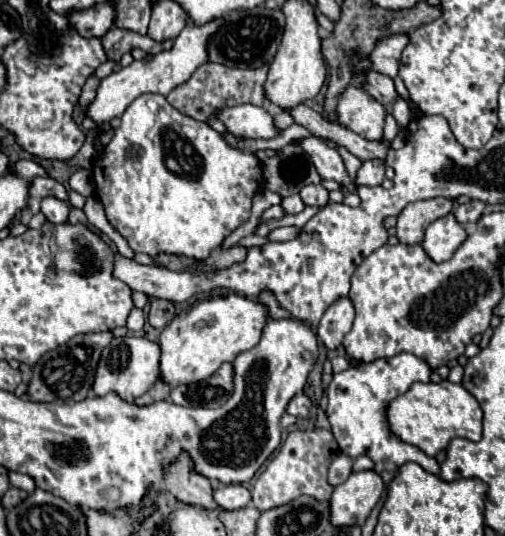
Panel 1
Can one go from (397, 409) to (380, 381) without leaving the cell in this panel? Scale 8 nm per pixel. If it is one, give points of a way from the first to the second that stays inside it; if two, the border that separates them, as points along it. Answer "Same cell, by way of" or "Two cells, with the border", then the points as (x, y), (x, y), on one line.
Two cells, with the border (414, 384), (410, 386), (407, 392), (396, 396), (387, 405), (386, 420), (392, 434), (395, 434), (396, 437)

